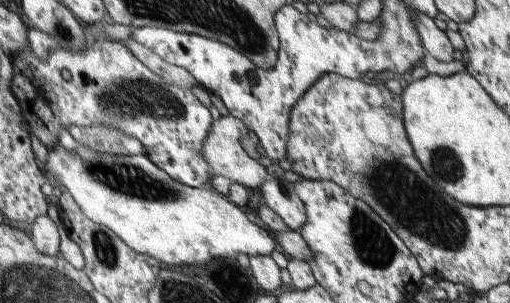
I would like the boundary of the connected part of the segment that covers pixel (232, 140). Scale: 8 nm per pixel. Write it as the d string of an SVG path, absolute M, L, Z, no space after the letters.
M231 115L221 117L220 120L214 120L212 132L204 143L203 153L209 165L212 166L213 175L226 177L236 184L244 185L254 193L259 193L260 187L271 179L271 176L262 163L257 163L255 159L251 159L245 153L245 149L241 149L239 131L241 131L241 123L237 119L233 119Z

